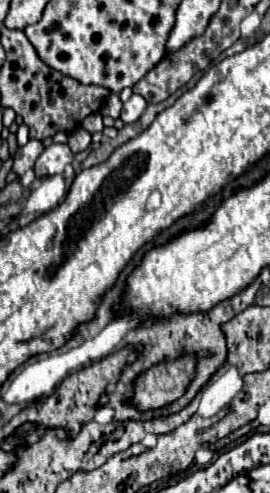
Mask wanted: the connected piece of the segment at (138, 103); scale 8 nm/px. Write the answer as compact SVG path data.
M132 95L132 97L124 103L120 119L122 119L124 123L134 123L134 121L140 119L140 115L144 113L146 107L148 107L148 103L146 103L146 99L144 99L142 95Z

